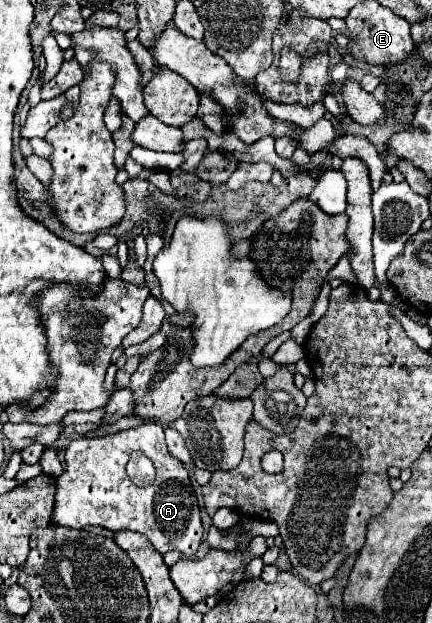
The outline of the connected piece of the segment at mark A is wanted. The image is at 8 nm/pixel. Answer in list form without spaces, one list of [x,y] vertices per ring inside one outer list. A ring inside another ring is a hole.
[[[157,423],[139,425],[107,437],[71,441],[65,449],[65,471],[57,479],[51,521],[73,529],[101,525],[111,531],[139,531],[161,555],[177,549],[191,557],[203,537],[199,505],[189,473],[171,457],[163,427]]]

